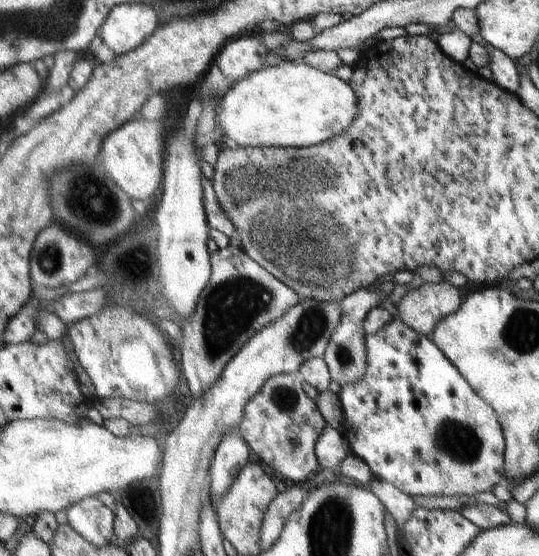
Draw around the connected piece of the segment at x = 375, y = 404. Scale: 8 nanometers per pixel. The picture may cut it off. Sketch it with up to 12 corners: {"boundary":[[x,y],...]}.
{"boundary":[[394,318],[340,391],[343,435],[405,495],[501,481],[497,413]]}

